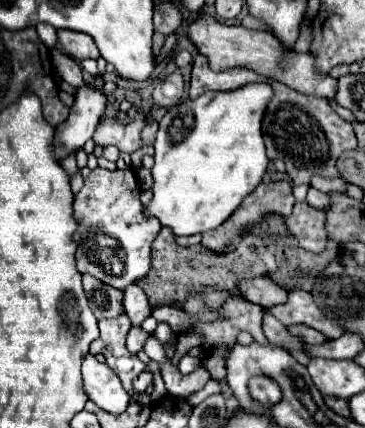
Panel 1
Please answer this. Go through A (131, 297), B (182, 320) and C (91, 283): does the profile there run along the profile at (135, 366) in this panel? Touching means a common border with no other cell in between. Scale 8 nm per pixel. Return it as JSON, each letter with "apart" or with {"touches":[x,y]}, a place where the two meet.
{"A":{"touches":[128,318]},"B":"apart","C":{"touches":[111,318]}}

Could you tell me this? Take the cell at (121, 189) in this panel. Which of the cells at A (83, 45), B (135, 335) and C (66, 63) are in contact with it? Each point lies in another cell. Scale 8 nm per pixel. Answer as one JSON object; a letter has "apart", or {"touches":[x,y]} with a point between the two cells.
{"A":"apart","B":"apart","C":"apart"}

